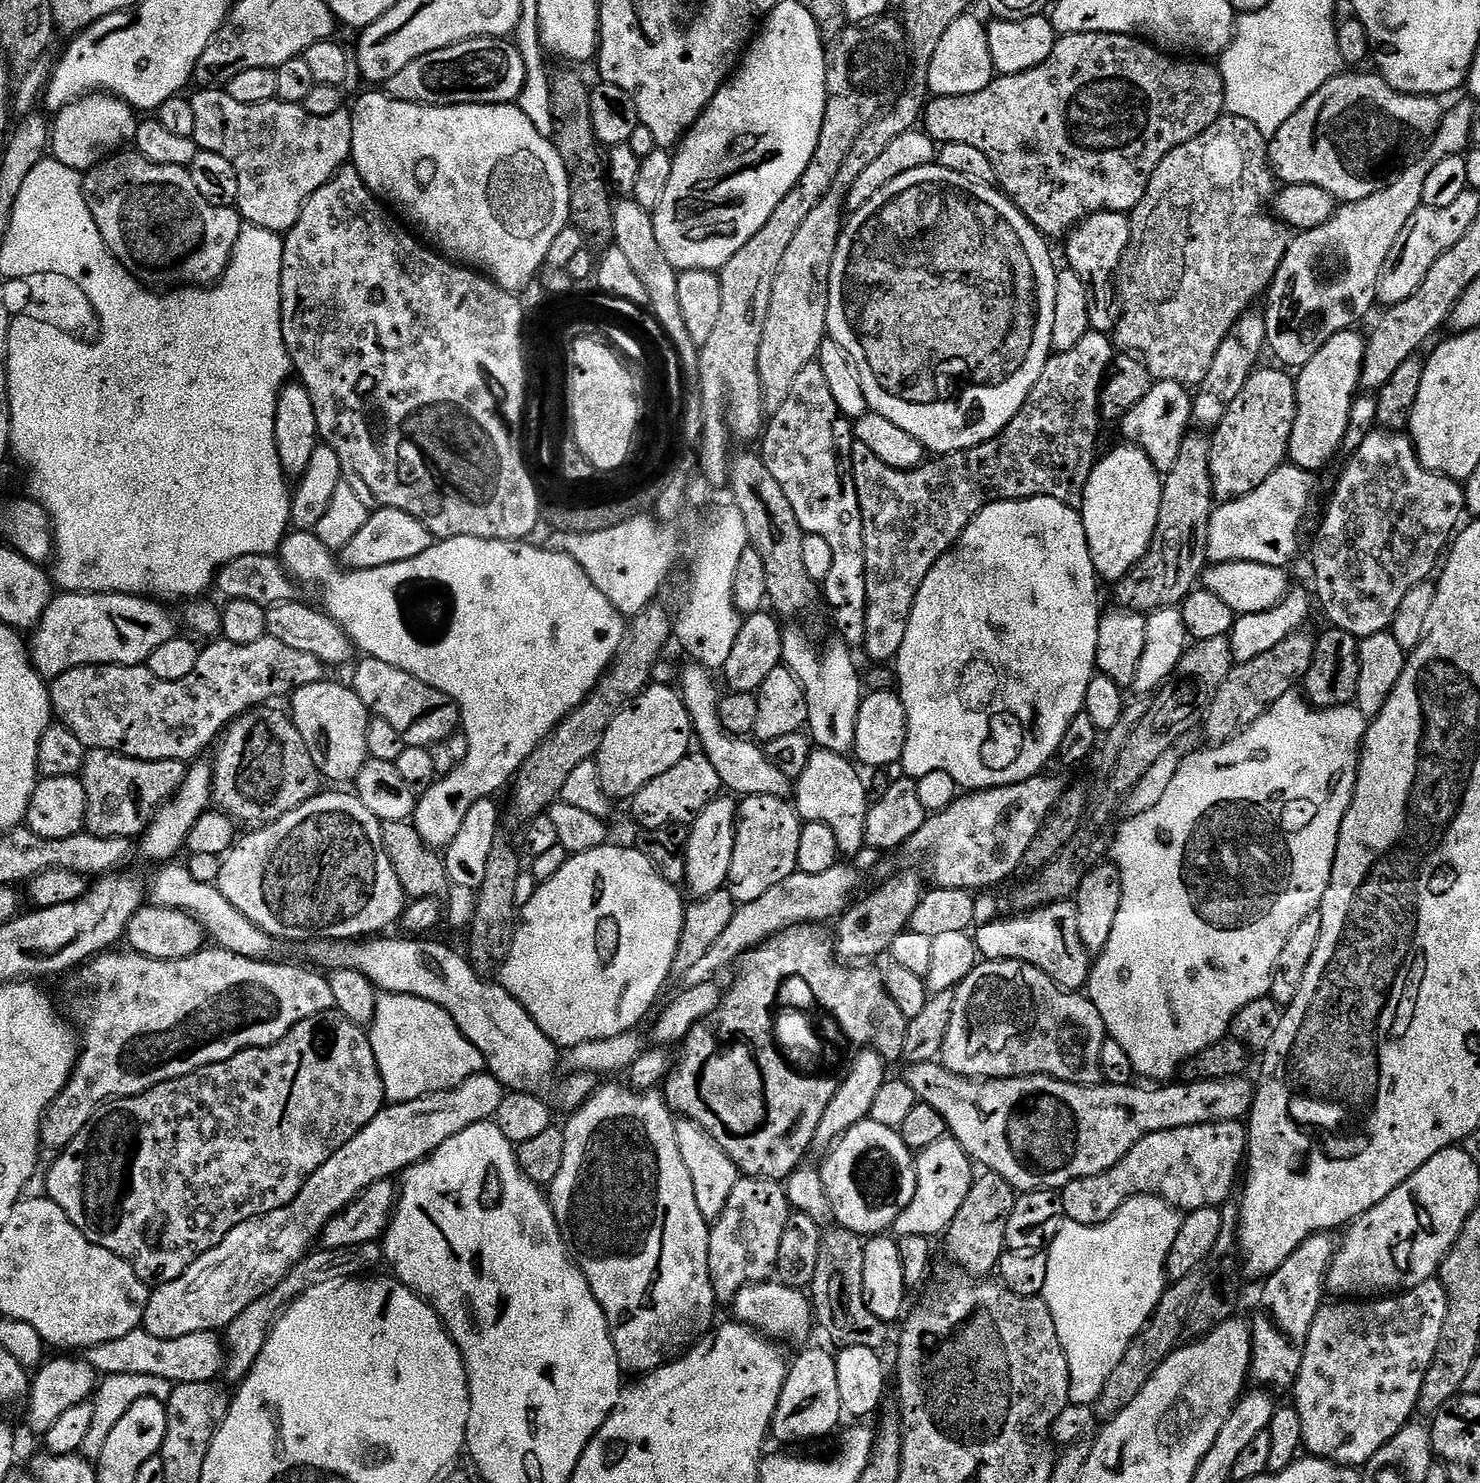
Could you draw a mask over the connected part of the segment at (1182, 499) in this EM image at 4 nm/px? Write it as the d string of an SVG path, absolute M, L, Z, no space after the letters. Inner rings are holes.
M1168 474L1163 477L1164 485L1162 486L1162 506L1158 514L1158 526L1154 530L1154 538L1152 544L1146 550L1146 554L1139 562L1123 576L1115 585L1116 596L1128 608L1133 608L1133 613L1147 614L1150 612L1157 612L1159 608L1175 608L1183 604L1184 599L1188 597L1188 593L1197 587L1198 581L1201 579L1202 573L1209 563L1208 558L1208 527L1210 526L1210 518L1212 517L1212 509L1214 507L1214 497L1212 494L1212 480L1207 474L1200 474L1200 476L1176 476L1177 474Z

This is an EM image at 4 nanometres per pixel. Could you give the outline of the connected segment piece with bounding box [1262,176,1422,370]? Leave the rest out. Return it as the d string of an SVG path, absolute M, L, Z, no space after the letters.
M1397 176L1388 187L1370 194L1370 198L1362 198L1353 204L1341 203L1336 213L1326 222L1322 222L1322 226L1300 232L1297 240L1295 237L1289 243L1280 268L1276 271L1276 277L1266 293L1268 309L1262 313L1268 335L1267 347L1281 360L1277 360L1281 365L1293 368L1292 370L1303 368L1306 362L1310 362L1310 358L1314 358L1314 354L1318 354L1318 350L1322 350L1322 346L1326 346L1330 338L1334 338L1334 334L1347 332L1356 326L1371 310L1372 304L1377 303L1376 287L1386 258L1398 234L1402 234L1402 226L1410 222L1410 214L1422 207L1421 201L1412 199L1416 199L1412 180Z

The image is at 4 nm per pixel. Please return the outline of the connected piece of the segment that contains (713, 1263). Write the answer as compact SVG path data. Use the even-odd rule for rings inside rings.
M744 1176L737 1179L734 1190L730 1194L728 1201L724 1206L724 1212L711 1225L708 1234L708 1273L712 1276L713 1285L720 1286L720 1284L736 1284L735 1286L743 1286L746 1284L762 1284L771 1281L776 1275L776 1263L778 1262L778 1246L782 1246L782 1230L788 1224L788 1217L790 1215L790 1192L781 1181L768 1180L764 1176Z

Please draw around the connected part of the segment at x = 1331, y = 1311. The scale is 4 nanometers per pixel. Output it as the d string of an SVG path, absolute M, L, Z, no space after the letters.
M1433 1278L1422 1282L1418 1286L1409 1288L1399 1294L1389 1295L1387 1298L1352 1298L1347 1302L1331 1302L1325 1303L1320 1309L1320 1313L1314 1318L1314 1326L1310 1328L1308 1341L1304 1347L1304 1357L1302 1358L1302 1366L1300 1373L1296 1376L1294 1385L1294 1393L1296 1392L1296 1400L1294 1407L1298 1410L1302 1418L1302 1434L1304 1435L1303 1447L1308 1448L1313 1457L1322 1460L1333 1460L1335 1464L1343 1464L1345 1466L1364 1466L1367 1465L1370 1458L1374 1458L1374 1454L1378 1454L1378 1450L1382 1450L1382 1446L1386 1446L1386 1442L1390 1442L1390 1438L1394 1438L1403 1428L1409 1427L1412 1411L1417 1411L1420 1403L1420 1395L1422 1394L1422 1384L1426 1378L1426 1374L1430 1370L1430 1366L1434 1362L1436 1352L1440 1348L1440 1341L1444 1338L1444 1323L1448 1317L1449 1298L1448 1291L1444 1288L1444 1283L1439 1278Z

